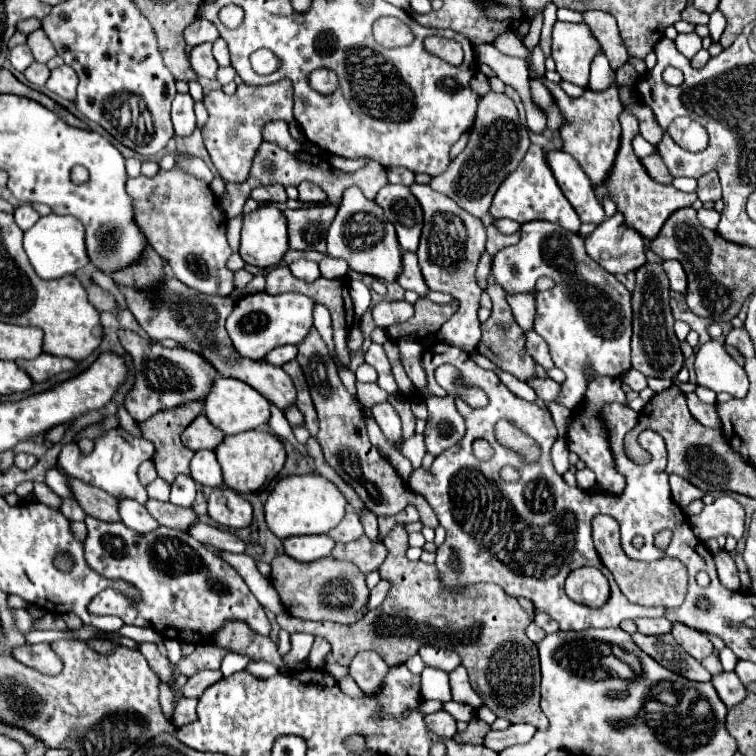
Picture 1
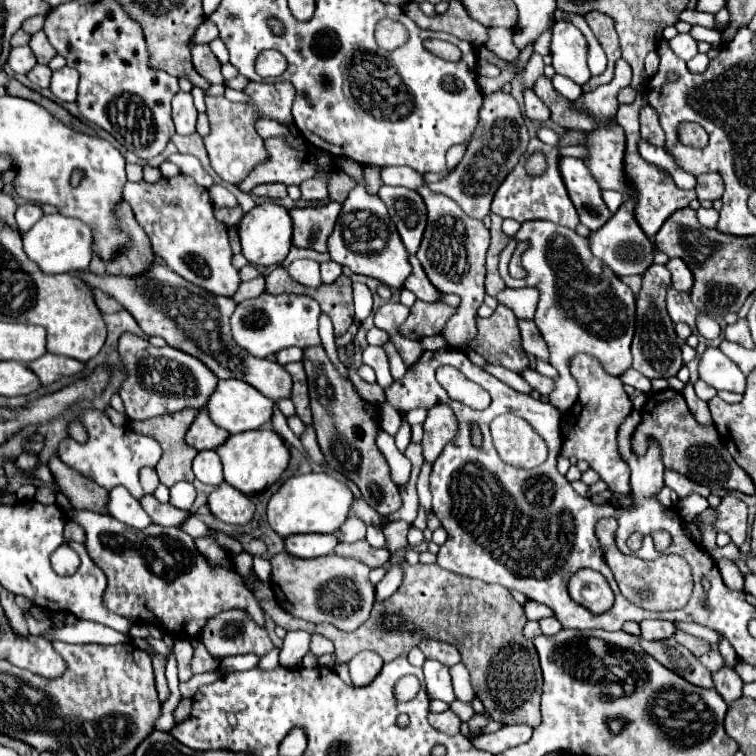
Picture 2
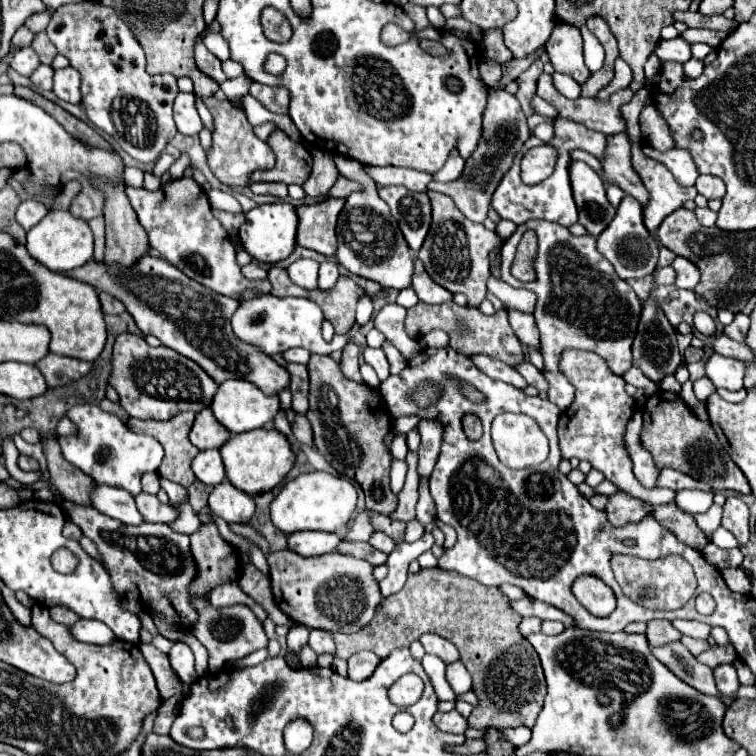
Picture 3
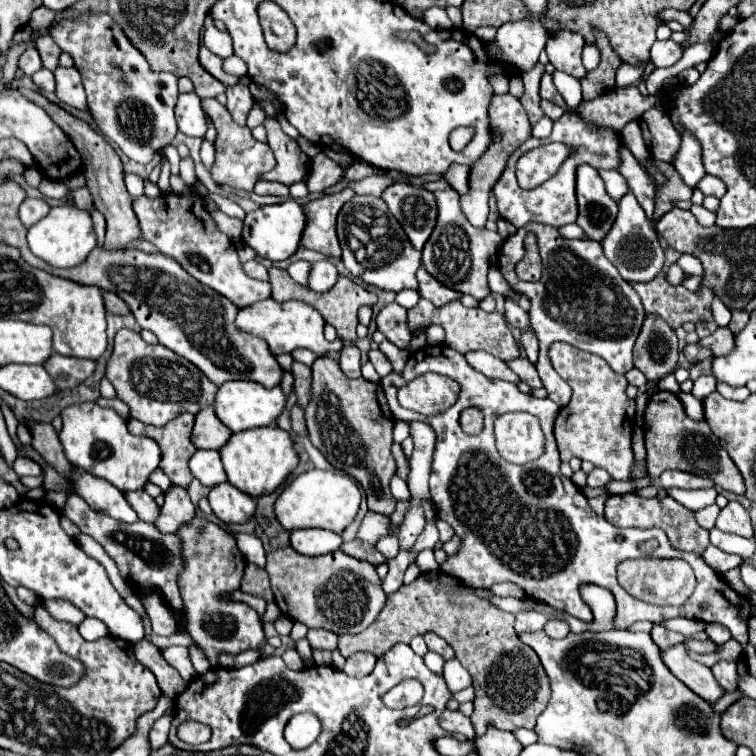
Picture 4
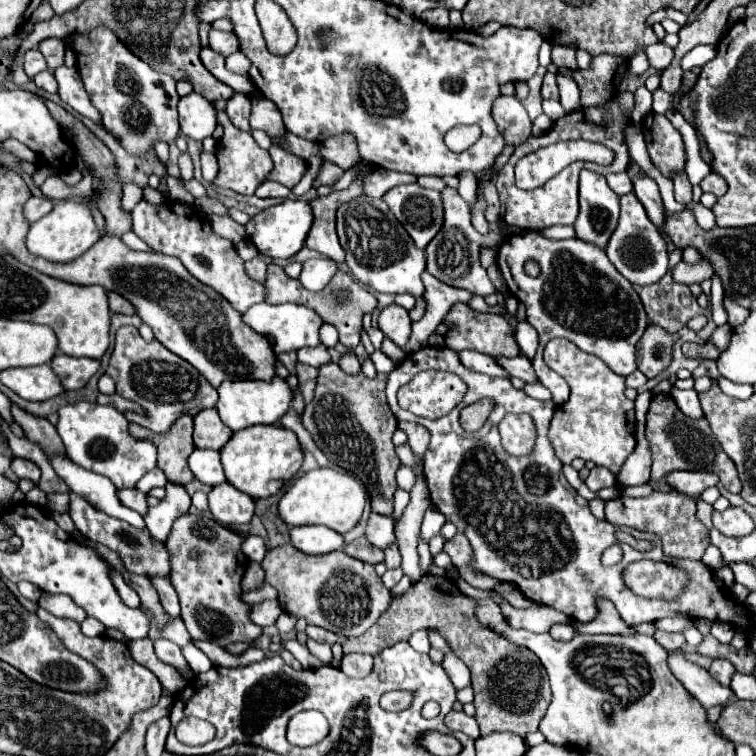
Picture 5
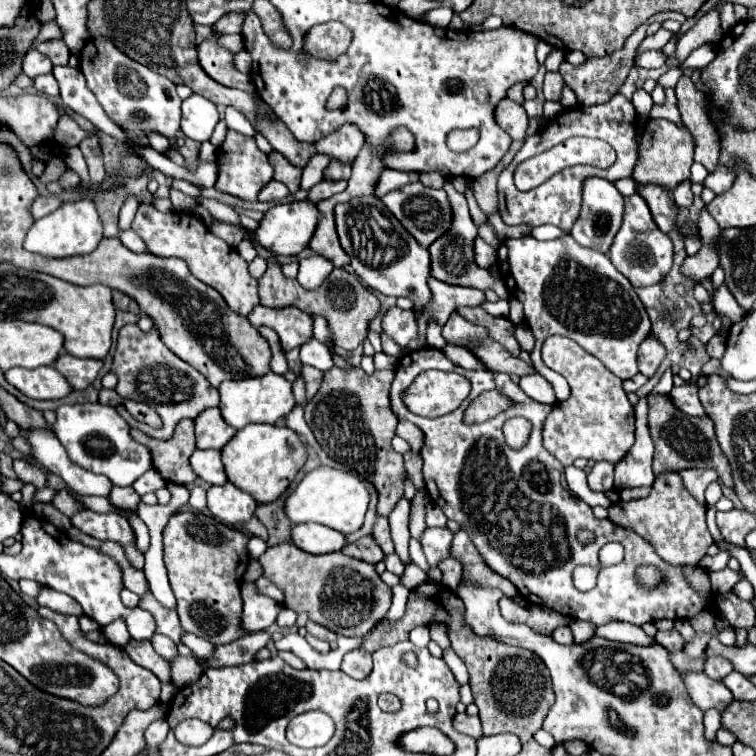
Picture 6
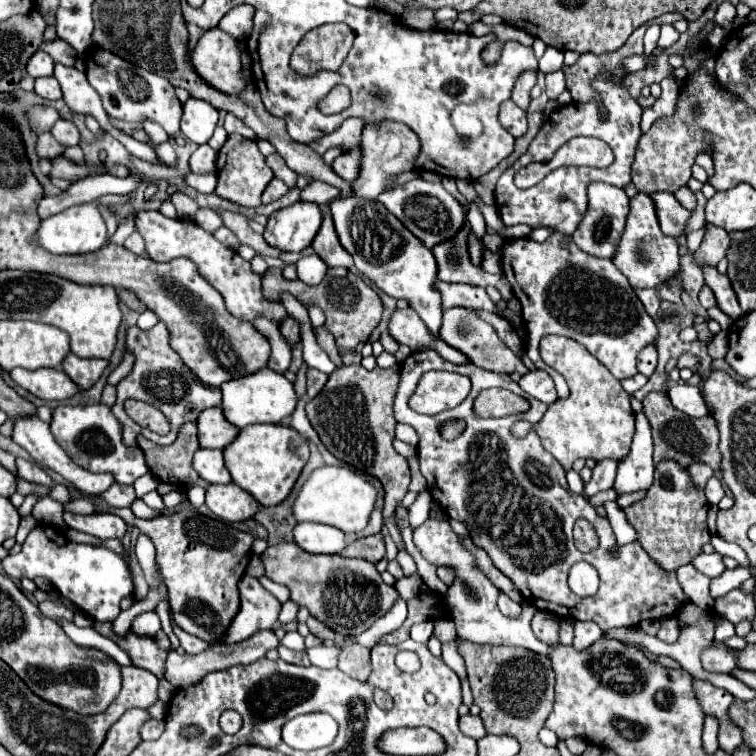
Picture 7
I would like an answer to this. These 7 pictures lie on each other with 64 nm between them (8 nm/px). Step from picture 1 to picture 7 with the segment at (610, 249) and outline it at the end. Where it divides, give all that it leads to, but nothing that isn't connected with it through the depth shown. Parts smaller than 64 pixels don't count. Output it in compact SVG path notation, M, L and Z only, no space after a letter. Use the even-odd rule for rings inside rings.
M638 192L634 198L630 198L630 214L626 218L626 228L622 232L622 238L614 252L612 262L628 278L632 288L654 288L678 274L678 268L680 268L678 244L672 236L666 236L660 230L650 196Z

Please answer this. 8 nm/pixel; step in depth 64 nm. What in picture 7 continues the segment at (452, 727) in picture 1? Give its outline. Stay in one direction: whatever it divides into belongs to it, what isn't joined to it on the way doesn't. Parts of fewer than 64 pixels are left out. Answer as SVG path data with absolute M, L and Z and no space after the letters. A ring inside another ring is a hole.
M472 714L460 716L458 726L460 726L460 730L462 730L466 736L470 736L470 738L474 738L474 740L480 740L482 736L486 736L486 730L484 730L484 724L482 724L480 716L472 716Z

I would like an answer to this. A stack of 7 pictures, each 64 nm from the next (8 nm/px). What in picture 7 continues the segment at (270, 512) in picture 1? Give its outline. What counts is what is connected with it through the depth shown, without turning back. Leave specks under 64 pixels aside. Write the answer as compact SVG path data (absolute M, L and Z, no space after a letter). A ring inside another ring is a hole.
M322 466L310 474L302 490L294 500L294 518L298 522L320 522L342 530L344 534L356 534L366 528L370 512L376 502L376 488L368 480L348 466Z

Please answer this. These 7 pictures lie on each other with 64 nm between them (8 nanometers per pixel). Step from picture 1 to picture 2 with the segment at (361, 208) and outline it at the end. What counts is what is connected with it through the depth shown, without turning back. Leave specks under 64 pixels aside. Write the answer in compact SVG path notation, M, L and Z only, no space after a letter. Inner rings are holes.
M363 181L357 182L356 188L348 192L348 198L342 204L334 232L328 238L328 256L334 262L348 266L352 272L372 276L390 288L402 288L404 278L410 272L408 252L388 216L386 206L378 196L370 196L364 190Z

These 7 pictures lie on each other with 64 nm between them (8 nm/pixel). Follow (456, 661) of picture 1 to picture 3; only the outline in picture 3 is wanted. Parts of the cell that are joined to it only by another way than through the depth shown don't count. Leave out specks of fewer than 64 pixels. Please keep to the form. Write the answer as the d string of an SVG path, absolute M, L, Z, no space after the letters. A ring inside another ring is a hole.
M424 634L424 636L420 636L420 642L422 642L422 646L428 654L434 654L434 656L442 658L444 664L452 664L452 662L460 660L456 646L448 640L436 636L436 634Z

